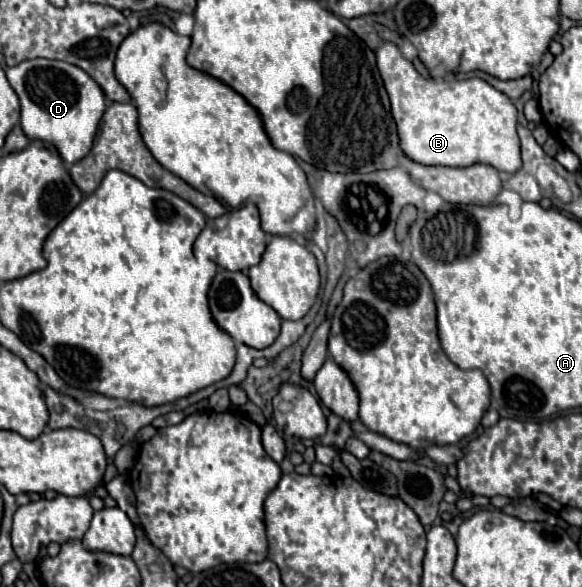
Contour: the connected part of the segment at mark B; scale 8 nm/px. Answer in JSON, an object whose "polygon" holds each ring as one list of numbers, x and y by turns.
{"polygon":[[381,43,377,53,377,67,383,85,391,99,393,119,399,129,403,153,423,165,469,167,487,163,497,171,513,175,521,167,519,137,517,137,517,109,507,95,491,87,479,77,465,81,425,79,407,61,395,43]]}

